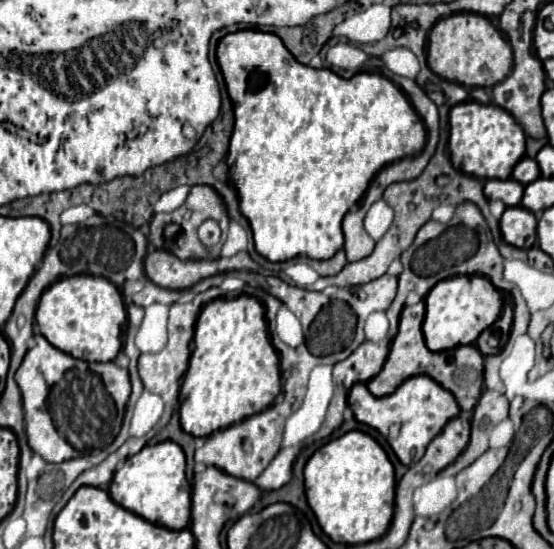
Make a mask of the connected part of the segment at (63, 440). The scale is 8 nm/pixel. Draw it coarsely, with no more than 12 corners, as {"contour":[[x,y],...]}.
{"contour":[[40,333],[16,371],[30,449],[48,463],[120,431],[128,369]]}

